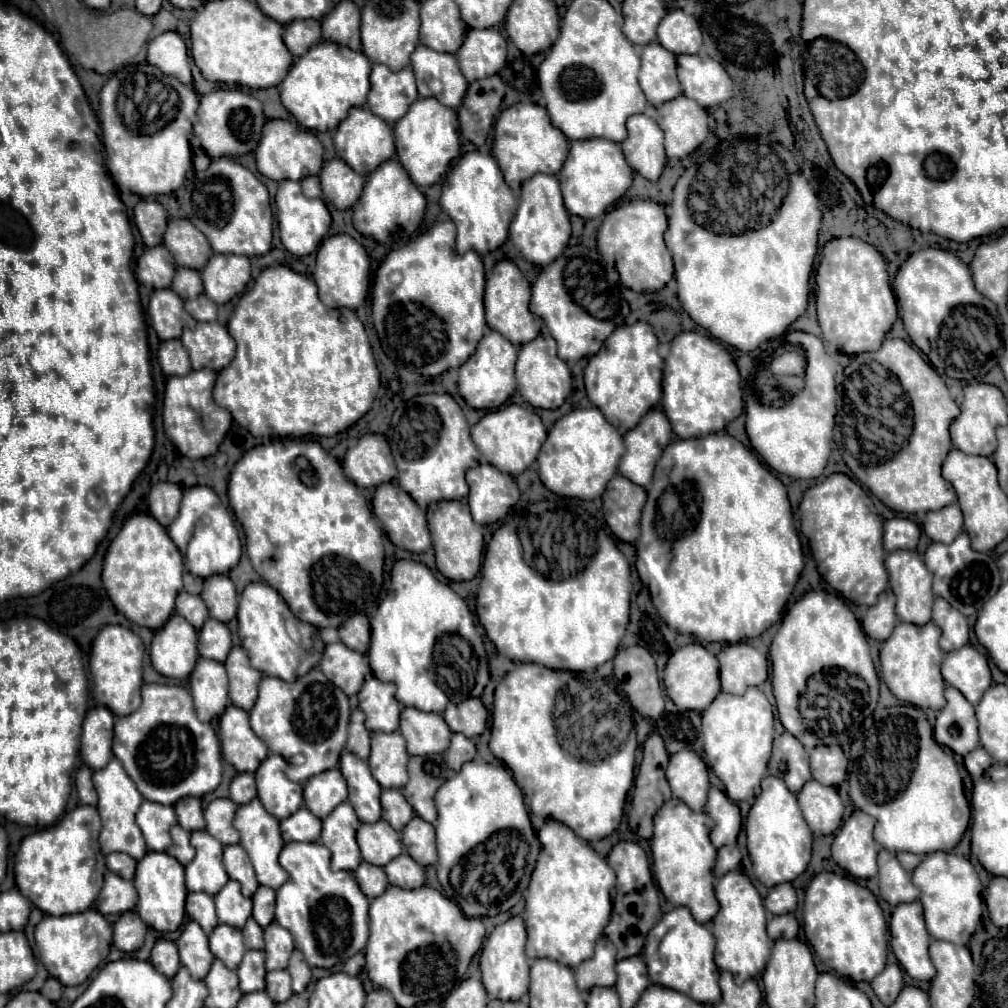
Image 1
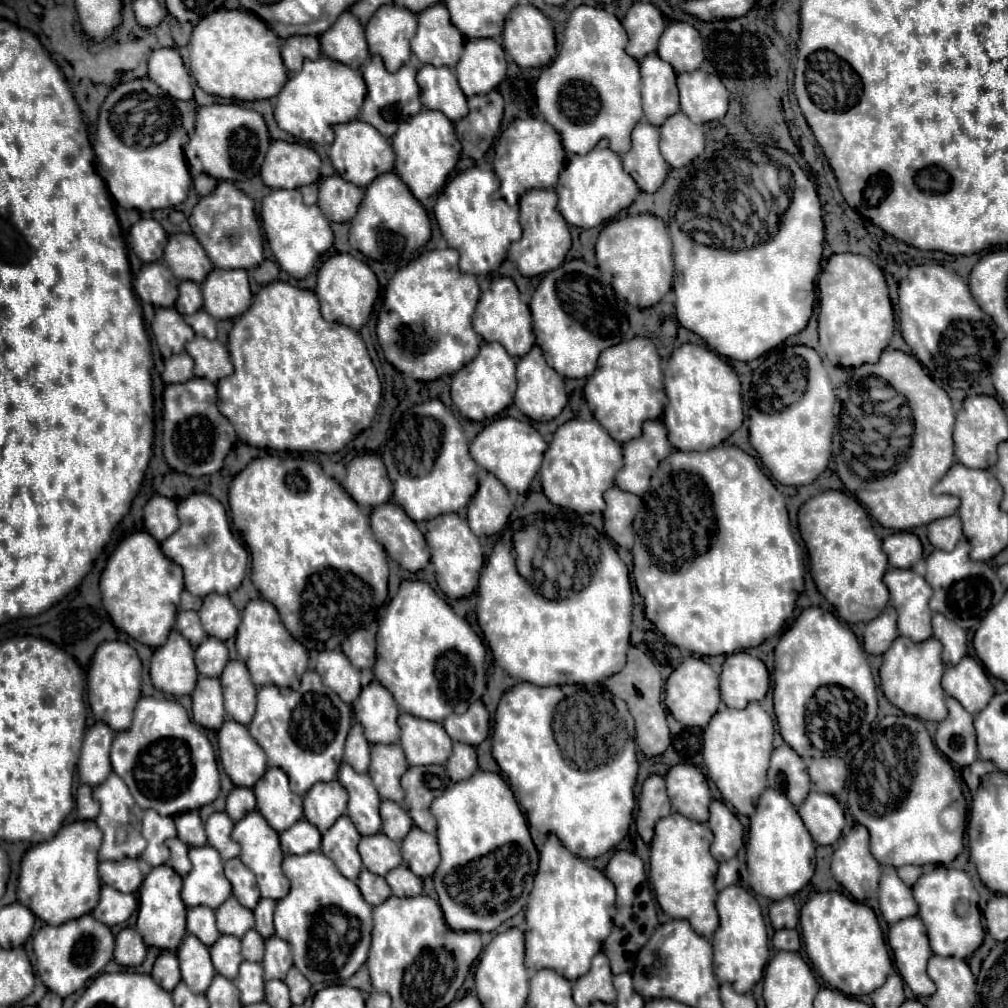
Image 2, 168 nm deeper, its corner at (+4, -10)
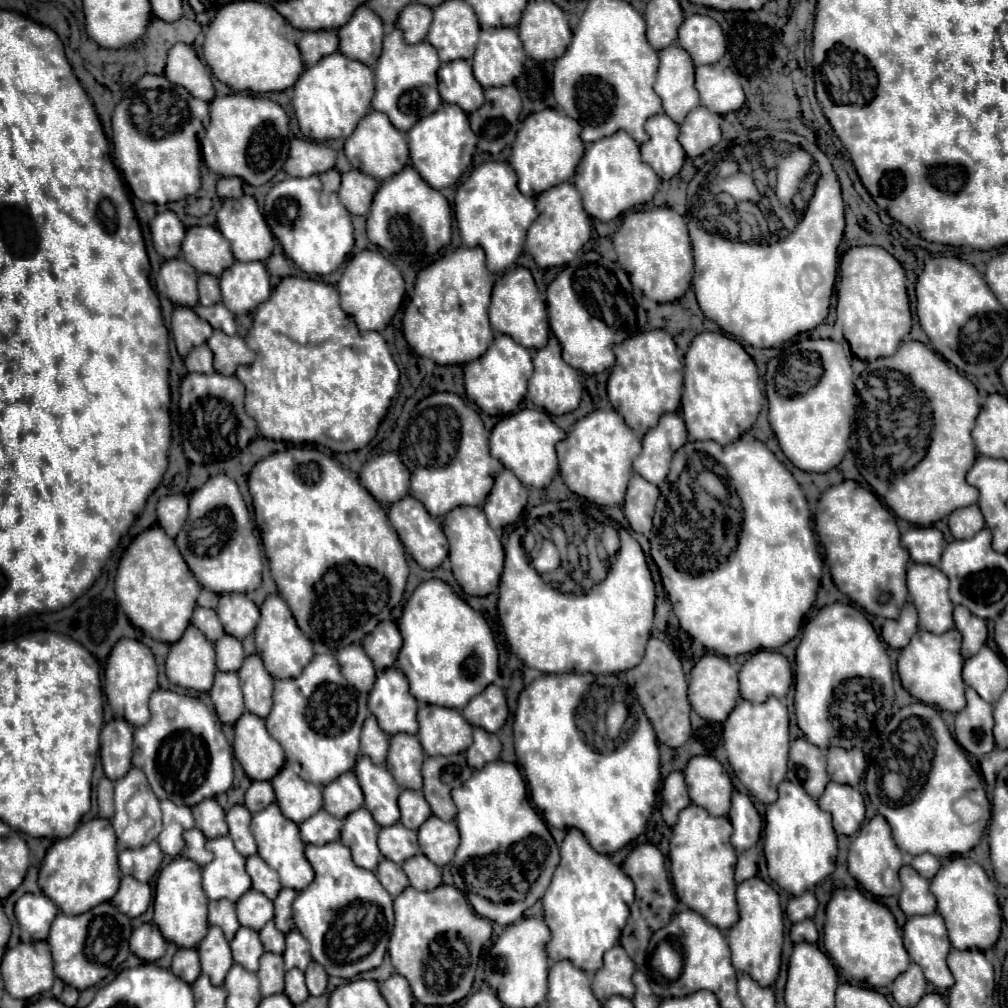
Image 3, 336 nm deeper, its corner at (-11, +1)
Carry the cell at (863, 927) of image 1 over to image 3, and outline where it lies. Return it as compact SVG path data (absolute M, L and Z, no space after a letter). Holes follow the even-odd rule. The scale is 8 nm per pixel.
M840 888L828 900L824 920L824 948L844 974L854 980L862 980L872 988L892 984L892 980L900 976L910 964L910 956L902 944L900 928L892 912L858 888Z

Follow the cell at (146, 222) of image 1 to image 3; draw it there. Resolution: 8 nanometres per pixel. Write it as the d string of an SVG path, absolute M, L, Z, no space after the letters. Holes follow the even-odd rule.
M168 210L168 212L156 214L156 218L150 222L150 232L152 232L154 248L162 258L180 256L180 244L186 228L174 212Z

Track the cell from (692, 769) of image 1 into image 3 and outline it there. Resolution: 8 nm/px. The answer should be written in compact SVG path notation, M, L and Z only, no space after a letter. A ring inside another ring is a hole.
M694 756L684 770L688 794L712 816L724 816L730 810L732 780L724 766L712 756Z

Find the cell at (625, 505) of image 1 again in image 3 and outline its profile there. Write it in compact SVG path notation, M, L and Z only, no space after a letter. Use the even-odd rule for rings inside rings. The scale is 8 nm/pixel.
M634 474L628 490L626 490L626 500L624 500L624 516L630 522L630 528L640 534L648 534L652 528L652 514L654 506L658 500L660 492L654 484L644 480L642 476Z

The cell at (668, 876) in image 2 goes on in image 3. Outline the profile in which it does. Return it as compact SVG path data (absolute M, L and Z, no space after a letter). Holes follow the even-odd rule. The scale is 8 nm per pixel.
M690 804L684 808L684 812L680 812L670 838L670 870L678 900L694 912L702 914L720 930L732 928L732 924L738 920L734 896L736 852L730 844L730 834L732 824L726 816L712 816L706 808Z

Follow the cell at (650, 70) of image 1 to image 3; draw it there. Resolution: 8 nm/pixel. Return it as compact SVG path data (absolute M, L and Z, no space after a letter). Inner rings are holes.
M672 44L658 52L660 68L654 84L654 92L662 100L664 112L680 124L686 114L700 106L698 92L694 88L694 64L678 44Z

